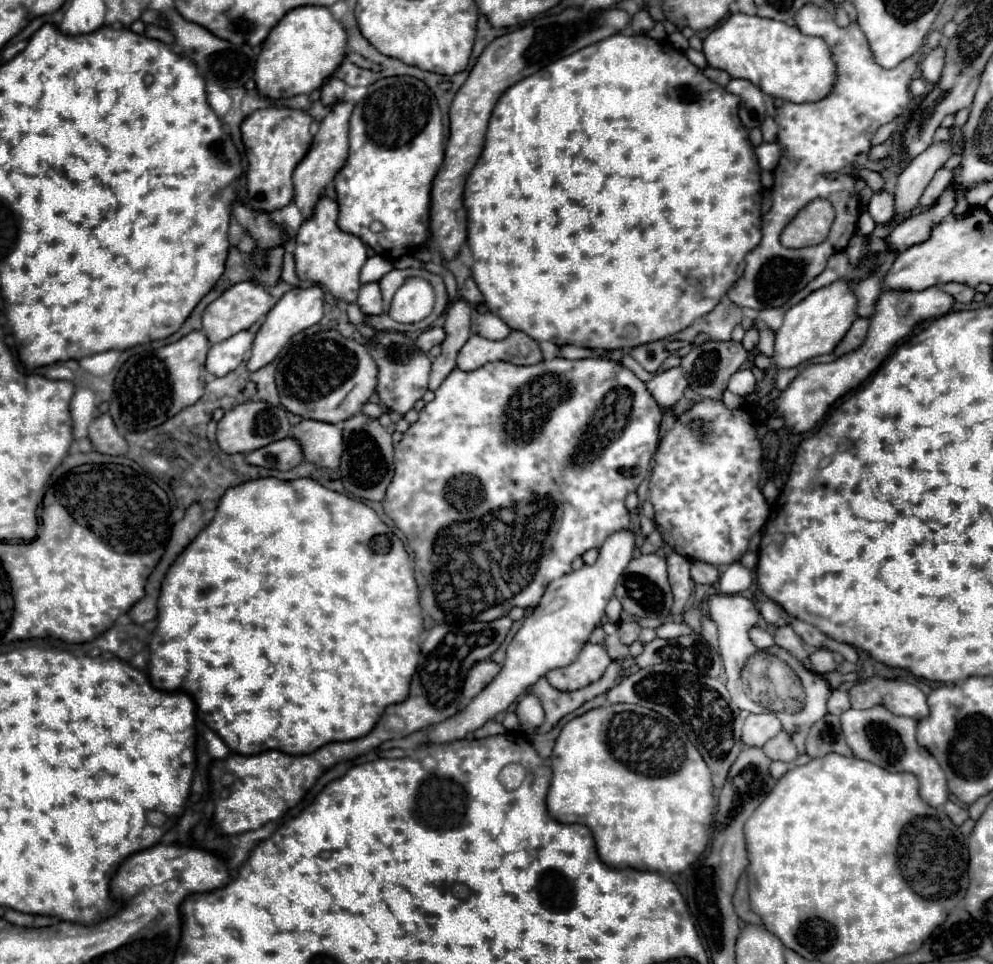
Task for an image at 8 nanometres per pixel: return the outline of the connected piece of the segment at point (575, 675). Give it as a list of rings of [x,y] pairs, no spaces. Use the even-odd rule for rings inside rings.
[[[586,643],[574,663],[548,671],[546,677],[560,691],[574,691],[598,681],[610,663],[612,659],[602,645]]]

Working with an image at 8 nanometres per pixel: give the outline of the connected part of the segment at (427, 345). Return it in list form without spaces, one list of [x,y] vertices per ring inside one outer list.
[[[432,327],[432,329],[424,331],[424,333],[418,337],[416,345],[418,345],[424,353],[428,353],[434,345],[440,345],[444,339],[446,339],[446,331],[444,331],[442,327]]]

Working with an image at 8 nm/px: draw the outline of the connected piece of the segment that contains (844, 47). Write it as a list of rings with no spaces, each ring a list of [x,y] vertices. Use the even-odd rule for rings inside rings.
[[[816,5],[802,7],[794,19],[796,27],[804,35],[822,37],[828,43],[836,65],[836,79],[832,91],[824,99],[800,105],[784,103],[776,109],[774,121],[778,125],[778,145],[782,147],[782,159],[774,169],[776,181],[772,187],[772,207],[762,217],[760,245],[746,255],[744,273],[726,293],[728,299],[738,307],[750,307],[756,311],[766,307],[782,307],[790,297],[802,291],[826,269],[826,263],[834,253],[848,247],[848,239],[854,233],[854,225],[858,221],[858,195],[866,183],[854,175],[828,175],[838,173],[846,165],[856,165],[856,169],[868,167],[872,171],[886,169],[886,161],[868,161],[870,137],[880,125],[890,123],[906,109],[910,101],[908,85],[916,73],[914,57],[902,61],[896,69],[882,69],[876,65],[858,23],[850,23],[846,29],[840,29],[834,23],[834,15]],[[818,197],[830,201],[836,211],[836,219],[826,241],[804,249],[782,247],[782,229],[798,215],[800,209],[804,209],[804,203],[810,203]]]

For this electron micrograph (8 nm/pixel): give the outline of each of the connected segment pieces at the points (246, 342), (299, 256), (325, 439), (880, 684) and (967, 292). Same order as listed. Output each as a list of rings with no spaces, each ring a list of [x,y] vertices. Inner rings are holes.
[[[240,331],[230,339],[212,345],[206,359],[208,373],[212,373],[214,377],[224,377],[226,373],[234,371],[248,357],[252,349],[252,341],[254,335],[250,331]]]
[[[322,197],[316,205],[316,211],[312,219],[304,221],[298,235],[296,235],[296,249],[294,249],[294,261],[296,261],[296,275],[300,281],[316,283],[324,289],[328,289],[338,301],[352,303],[358,297],[358,273],[366,261],[366,245],[350,235],[344,233],[338,223],[338,203]]]
[[[304,419],[292,427],[292,439],[298,439],[308,463],[324,469],[338,469],[342,455],[342,425]]]
[[[878,677],[864,679],[864,681],[856,683],[848,693],[850,693],[850,701],[852,701],[854,709],[868,709],[868,707],[872,707],[872,705],[878,703],[878,705],[884,705],[894,715],[912,717],[916,721],[924,719],[926,711],[930,711],[926,707],[926,695],[916,685],[910,685],[906,681],[900,681],[900,679],[878,679]]]
[[[946,283],[946,285],[942,285],[940,287],[942,291],[946,291],[946,293],[950,293],[956,301],[960,301],[960,303],[970,303],[972,299],[974,299],[974,289],[972,287],[968,287],[968,285],[962,285],[962,283]]]

